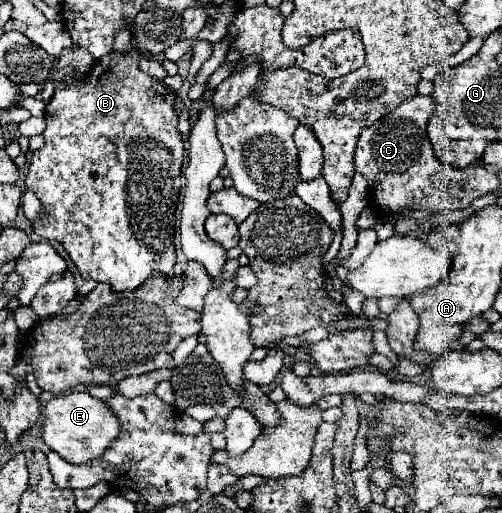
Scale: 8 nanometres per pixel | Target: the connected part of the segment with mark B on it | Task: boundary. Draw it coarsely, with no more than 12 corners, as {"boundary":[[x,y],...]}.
{"boundary":[[137,49],[55,83],[25,179],[85,279],[173,277],[183,145]]}

